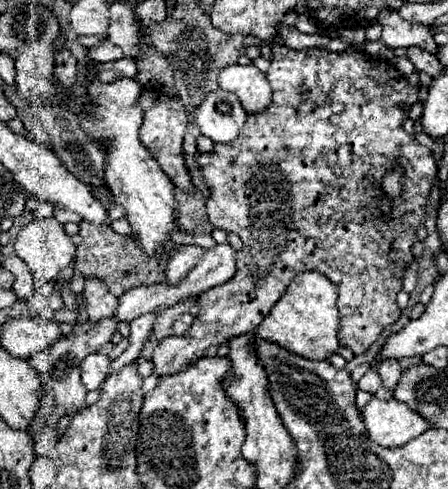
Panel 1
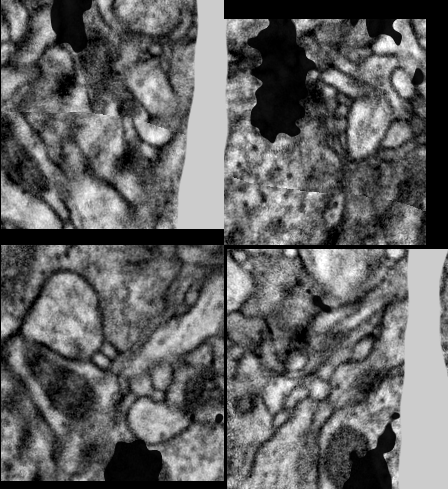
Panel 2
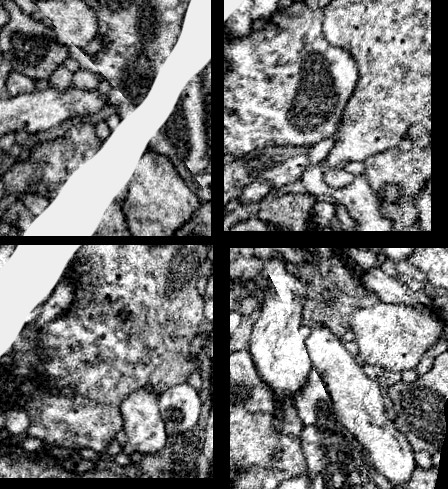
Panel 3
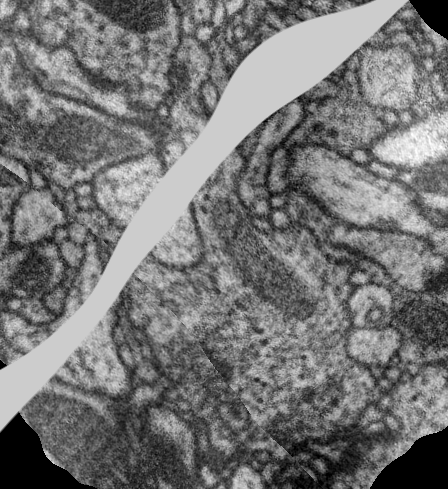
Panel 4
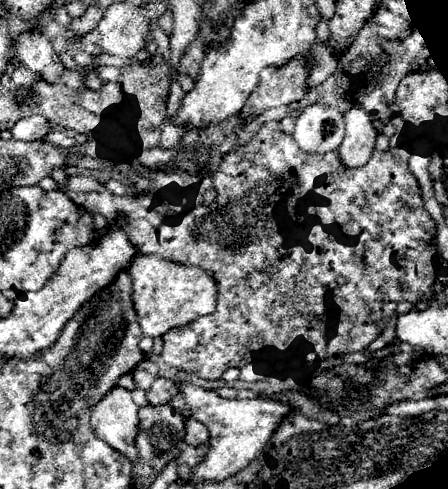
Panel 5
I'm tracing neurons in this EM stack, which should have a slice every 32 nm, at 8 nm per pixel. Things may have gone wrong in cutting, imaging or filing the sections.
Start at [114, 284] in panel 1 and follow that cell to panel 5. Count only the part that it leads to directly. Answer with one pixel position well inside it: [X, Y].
[145, 89]

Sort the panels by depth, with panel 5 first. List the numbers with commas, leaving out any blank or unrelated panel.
5, 1, 4, 2, 3

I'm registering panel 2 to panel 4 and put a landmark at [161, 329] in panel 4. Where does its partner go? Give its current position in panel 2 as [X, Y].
[149, 288]

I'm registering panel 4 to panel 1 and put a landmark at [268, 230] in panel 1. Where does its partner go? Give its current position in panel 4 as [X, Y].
[259, 266]

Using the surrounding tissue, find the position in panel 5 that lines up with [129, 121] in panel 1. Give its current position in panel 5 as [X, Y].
[273, 50]

